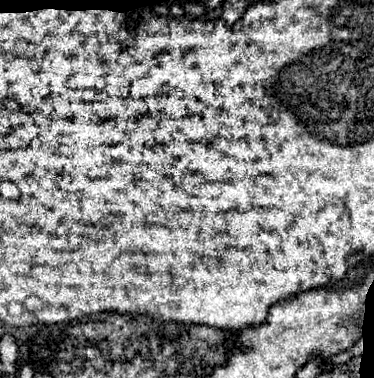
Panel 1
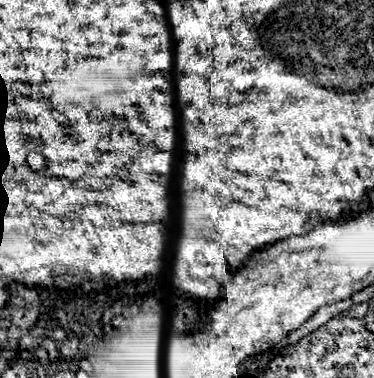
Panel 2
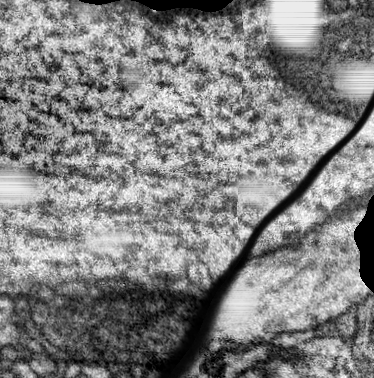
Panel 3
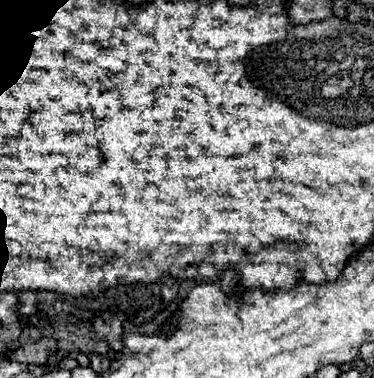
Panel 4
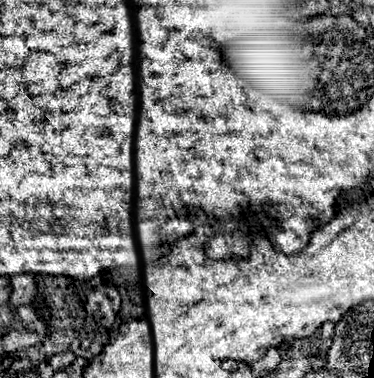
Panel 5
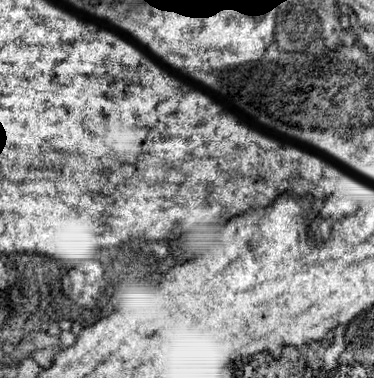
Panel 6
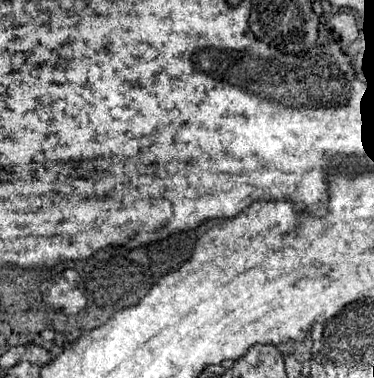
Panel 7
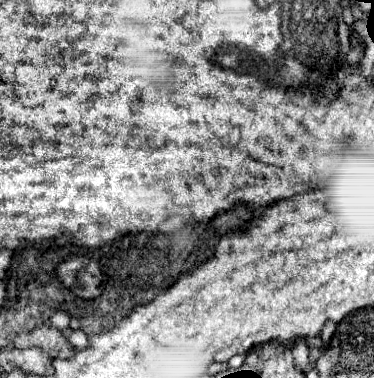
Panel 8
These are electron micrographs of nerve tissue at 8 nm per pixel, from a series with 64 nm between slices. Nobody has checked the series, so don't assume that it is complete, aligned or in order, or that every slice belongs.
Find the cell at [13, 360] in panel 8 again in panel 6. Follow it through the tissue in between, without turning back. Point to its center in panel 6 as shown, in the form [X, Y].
[45, 357]

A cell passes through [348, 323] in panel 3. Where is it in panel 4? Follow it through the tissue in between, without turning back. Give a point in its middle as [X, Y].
[368, 354]

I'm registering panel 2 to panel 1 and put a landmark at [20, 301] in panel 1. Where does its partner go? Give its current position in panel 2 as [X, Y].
[57, 272]

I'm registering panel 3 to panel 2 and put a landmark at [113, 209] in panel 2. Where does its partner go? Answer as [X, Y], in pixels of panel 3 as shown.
[93, 224]

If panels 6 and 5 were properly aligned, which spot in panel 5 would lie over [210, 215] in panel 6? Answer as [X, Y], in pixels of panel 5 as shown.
[179, 218]

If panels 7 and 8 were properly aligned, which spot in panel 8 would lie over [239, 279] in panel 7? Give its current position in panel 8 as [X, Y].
[255, 279]

